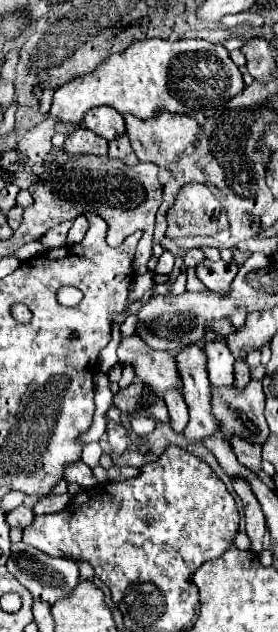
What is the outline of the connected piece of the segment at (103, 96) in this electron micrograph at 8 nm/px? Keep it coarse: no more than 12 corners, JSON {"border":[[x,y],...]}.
{"border":[[144,39],[54,93],[78,125],[110,105],[216,111],[244,79],[222,43]]}

